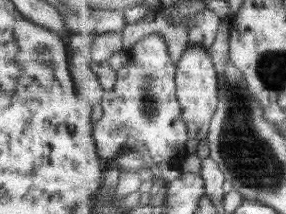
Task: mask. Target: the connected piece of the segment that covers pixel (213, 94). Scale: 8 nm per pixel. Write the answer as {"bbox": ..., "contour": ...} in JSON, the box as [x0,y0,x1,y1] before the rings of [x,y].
{"bbox":[178,43,221,142],"contour":[[[193,43],[179,61],[178,94],[184,108],[184,119],[188,121],[192,138],[201,142],[207,142],[209,138],[212,121],[216,118],[221,101],[221,72],[211,53],[211,47]]]}

